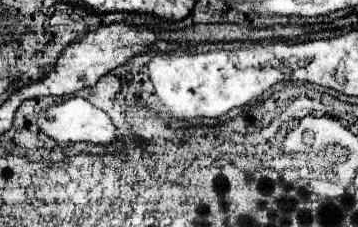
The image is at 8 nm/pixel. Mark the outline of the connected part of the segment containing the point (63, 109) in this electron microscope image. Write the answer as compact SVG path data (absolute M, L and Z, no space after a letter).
M68 98L66 102L50 106L44 114L38 116L36 124L38 124L40 132L44 132L48 138L52 138L56 142L92 142L92 144L106 146L120 136L120 132L112 124L112 120L100 108L92 106L84 98Z

